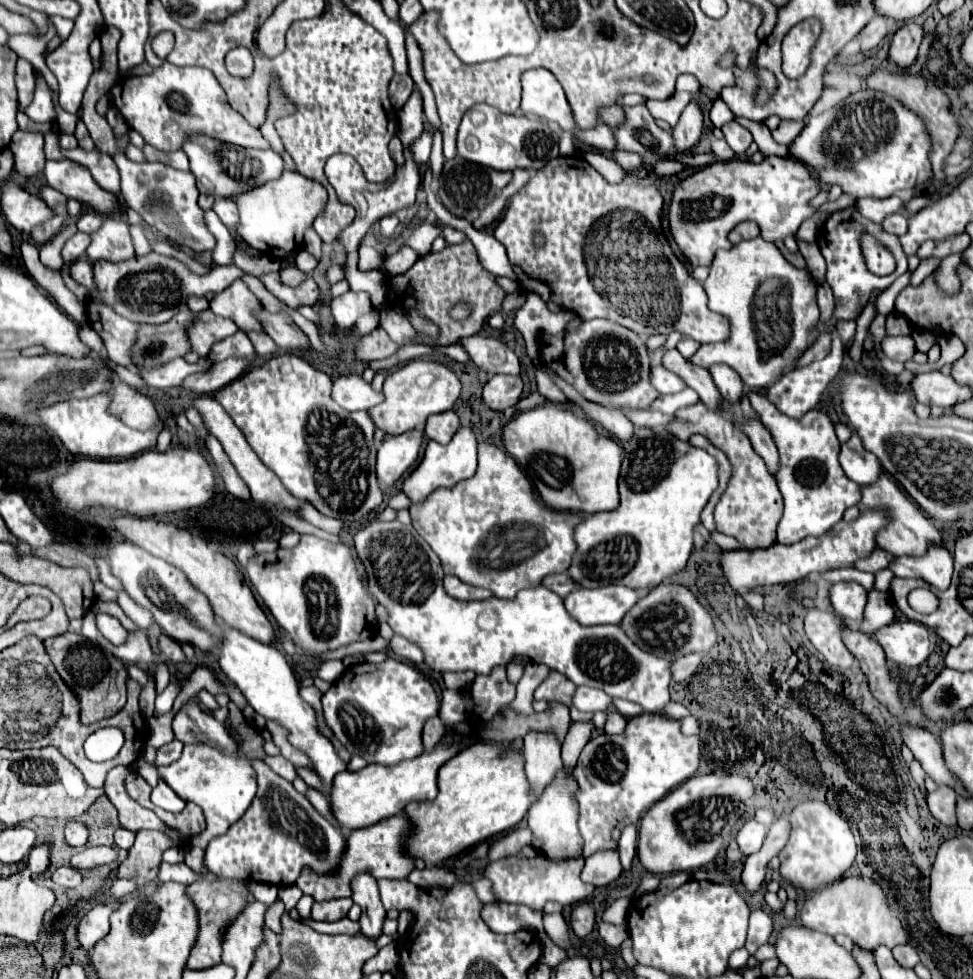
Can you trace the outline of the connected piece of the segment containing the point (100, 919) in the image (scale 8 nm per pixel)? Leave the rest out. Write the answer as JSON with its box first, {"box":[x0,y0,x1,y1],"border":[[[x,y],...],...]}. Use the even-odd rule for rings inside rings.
{"box":[76,904,112,952],"border":[[[98,904],[82,916],[82,920],[76,926],[76,938],[78,938],[78,944],[82,950],[86,950],[86,952],[92,950],[94,944],[108,934],[110,914],[112,914],[110,906]]]}

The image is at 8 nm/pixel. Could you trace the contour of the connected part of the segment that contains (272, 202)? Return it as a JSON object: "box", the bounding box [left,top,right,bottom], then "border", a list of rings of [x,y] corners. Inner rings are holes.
{"box":[236,170,328,258],"border":[[[284,170],[284,174],[278,180],[272,180],[236,198],[240,212],[238,236],[252,248],[262,250],[262,254],[282,258],[286,252],[302,244],[304,232],[312,228],[318,216],[324,214],[326,202],[328,202],[328,194],[322,188],[322,184],[308,180],[298,172]],[[272,250],[286,250],[286,252],[272,252]]]}

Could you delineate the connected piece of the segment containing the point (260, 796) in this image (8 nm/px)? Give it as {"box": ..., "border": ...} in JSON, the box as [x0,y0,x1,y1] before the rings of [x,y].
{"box":[204,760,346,886],"border":[[[256,760],[254,770],[258,774],[256,800],[252,800],[248,812],[226,834],[208,844],[204,854],[206,868],[218,876],[268,882],[274,886],[292,886],[304,866],[310,866],[318,874],[336,872],[346,846],[340,828],[320,816],[308,798],[292,782],[272,772],[268,764]]]}

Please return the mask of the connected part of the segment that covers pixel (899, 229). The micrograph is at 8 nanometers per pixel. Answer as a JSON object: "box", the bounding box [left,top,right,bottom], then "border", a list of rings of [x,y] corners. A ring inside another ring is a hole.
{"box":[882,212,908,236],"border":[[[894,212],[894,214],[890,214],[890,216],[886,216],[886,218],[882,220],[882,228],[884,228],[886,232],[890,232],[890,234],[902,236],[902,234],[906,234],[906,230],[908,230],[908,220],[906,220],[904,214]]]}

